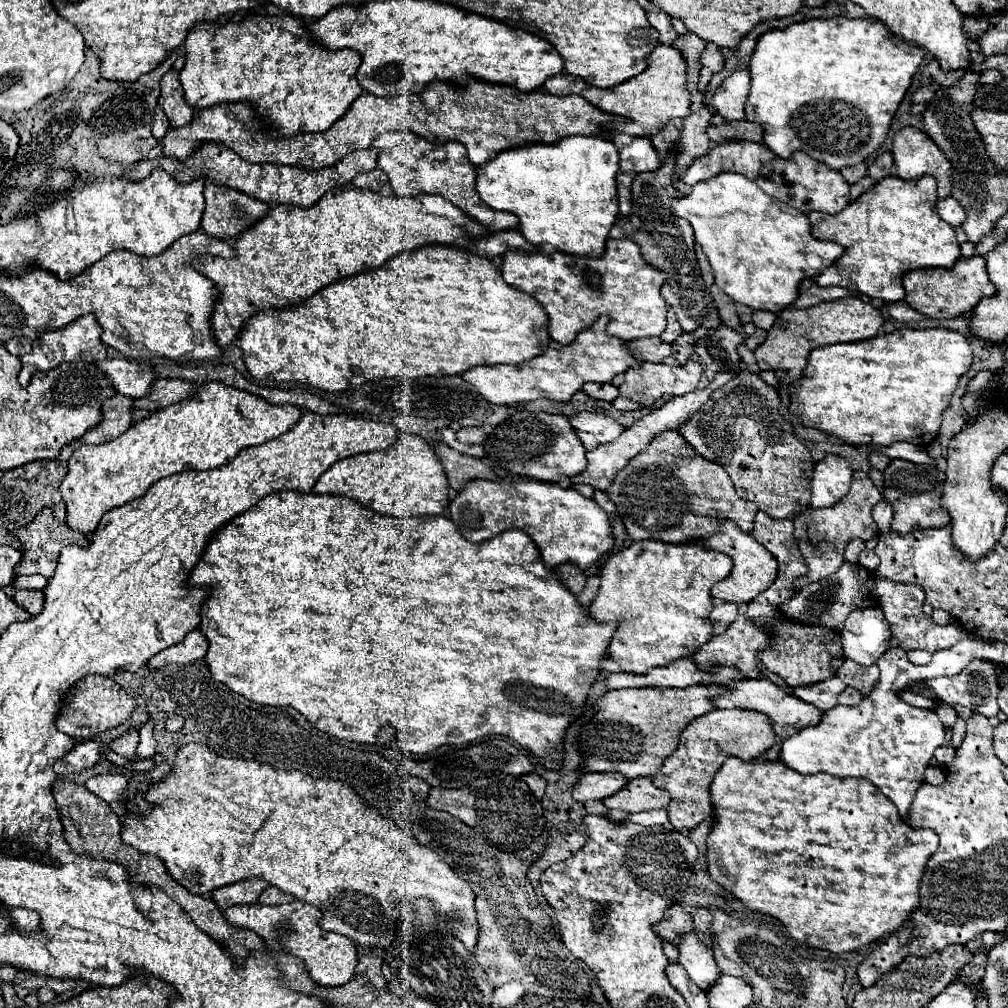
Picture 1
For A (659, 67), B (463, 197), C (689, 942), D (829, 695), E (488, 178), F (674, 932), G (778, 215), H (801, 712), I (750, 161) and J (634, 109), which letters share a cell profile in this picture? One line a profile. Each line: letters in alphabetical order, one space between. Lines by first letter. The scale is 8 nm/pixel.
A J
B
C
D
E
F
G
H
I

